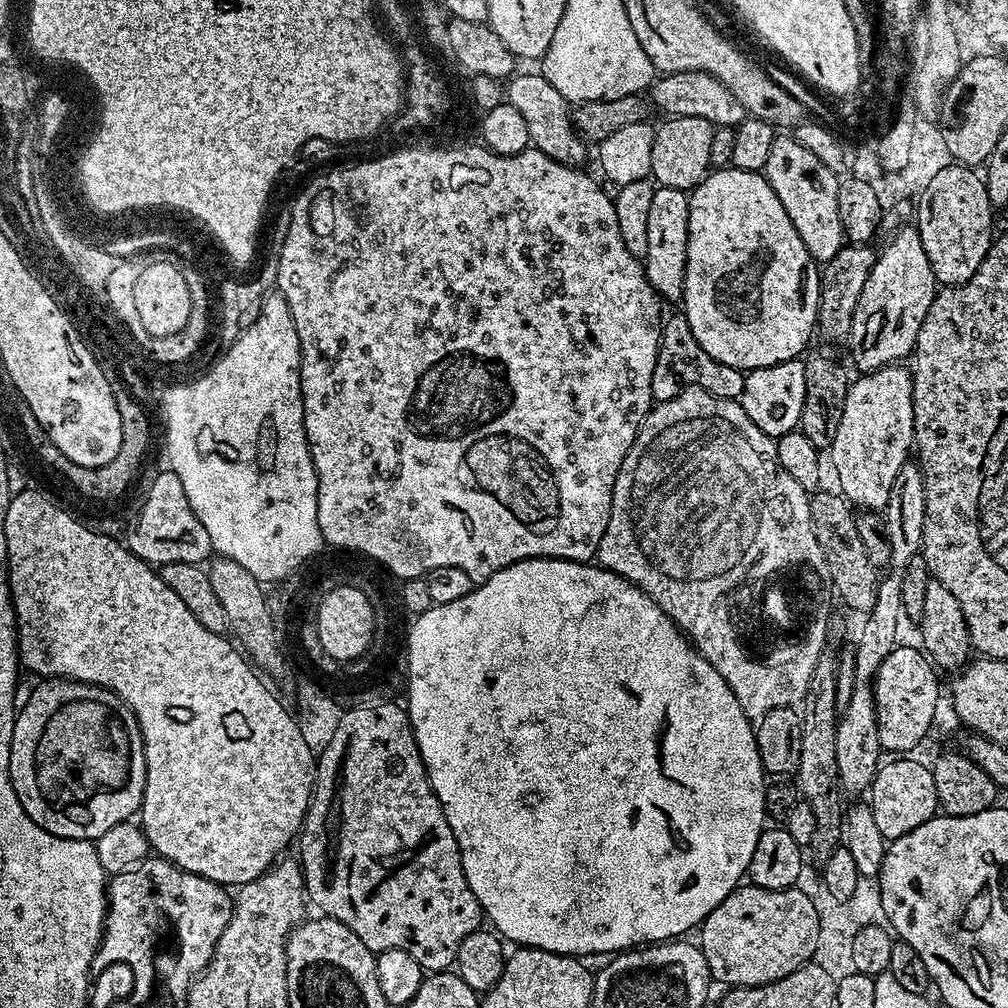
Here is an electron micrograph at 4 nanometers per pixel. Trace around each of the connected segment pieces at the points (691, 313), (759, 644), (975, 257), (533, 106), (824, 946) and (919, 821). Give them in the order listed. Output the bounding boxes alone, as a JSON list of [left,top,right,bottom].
[[682,166,820,370],[595,388,830,722],[914,162,994,286],[506,71,589,165],[795,864,886,979],[870,758,938,842]]

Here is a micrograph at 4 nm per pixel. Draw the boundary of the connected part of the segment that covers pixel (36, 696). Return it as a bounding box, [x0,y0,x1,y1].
[10,678,146,841]

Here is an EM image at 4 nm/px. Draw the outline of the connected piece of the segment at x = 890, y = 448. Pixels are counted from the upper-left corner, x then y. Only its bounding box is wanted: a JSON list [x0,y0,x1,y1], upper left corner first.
[830,363,914,510]

